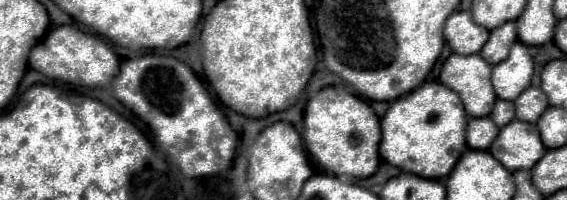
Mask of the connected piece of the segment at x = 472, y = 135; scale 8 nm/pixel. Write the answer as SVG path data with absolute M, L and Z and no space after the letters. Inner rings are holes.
M470 118L468 128L466 128L466 142L470 148L474 150L488 150L488 144L492 144L492 140L496 138L496 124L492 124L492 120L486 118Z

